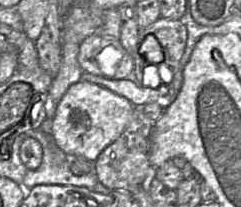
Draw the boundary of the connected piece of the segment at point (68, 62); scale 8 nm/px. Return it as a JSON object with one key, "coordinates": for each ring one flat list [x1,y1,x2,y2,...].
{"coordinates":[[62,43,62,61,57,76,53,79,48,94,45,95,44,112,48,120,52,120,59,102,67,90,81,81,84,73,79,62,79,45,77,43]]}

